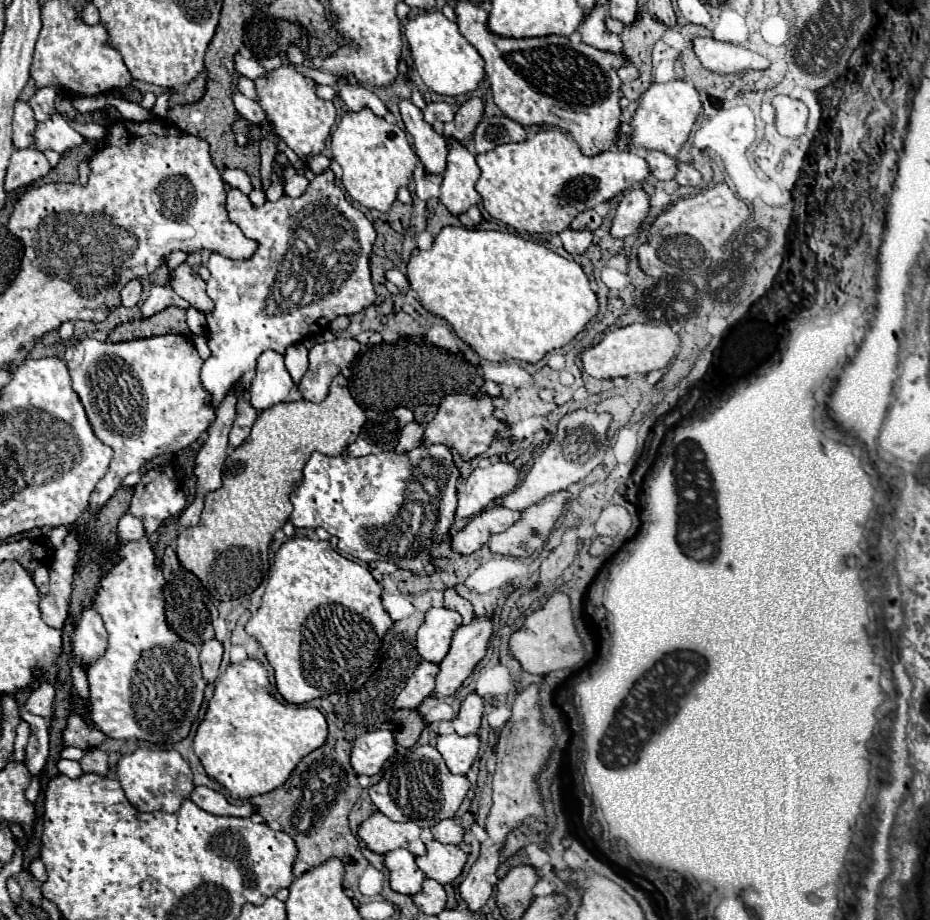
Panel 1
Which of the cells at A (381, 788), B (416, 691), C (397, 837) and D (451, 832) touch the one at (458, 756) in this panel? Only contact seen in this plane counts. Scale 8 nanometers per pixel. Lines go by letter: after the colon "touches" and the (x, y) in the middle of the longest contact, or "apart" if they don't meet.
A: touches (445, 762)
B: apart
C: apart
D: apart

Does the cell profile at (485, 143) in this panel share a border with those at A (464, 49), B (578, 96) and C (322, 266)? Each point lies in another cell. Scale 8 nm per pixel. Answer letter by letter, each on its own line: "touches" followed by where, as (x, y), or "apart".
A: apart
B: touches (515, 120)
C: apart

